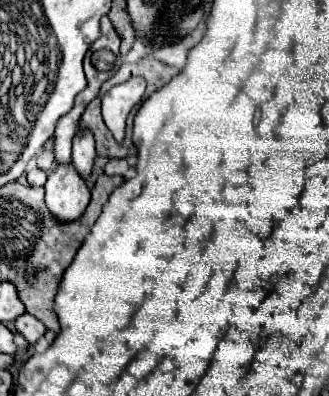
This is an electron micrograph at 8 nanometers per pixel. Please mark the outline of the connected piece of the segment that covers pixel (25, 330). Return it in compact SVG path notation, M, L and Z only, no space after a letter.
M22 314L16 318L16 330L28 340L28 344L36 344L36 340L40 336L44 336L46 328L42 322L36 322L36 318L32 318L30 314Z

